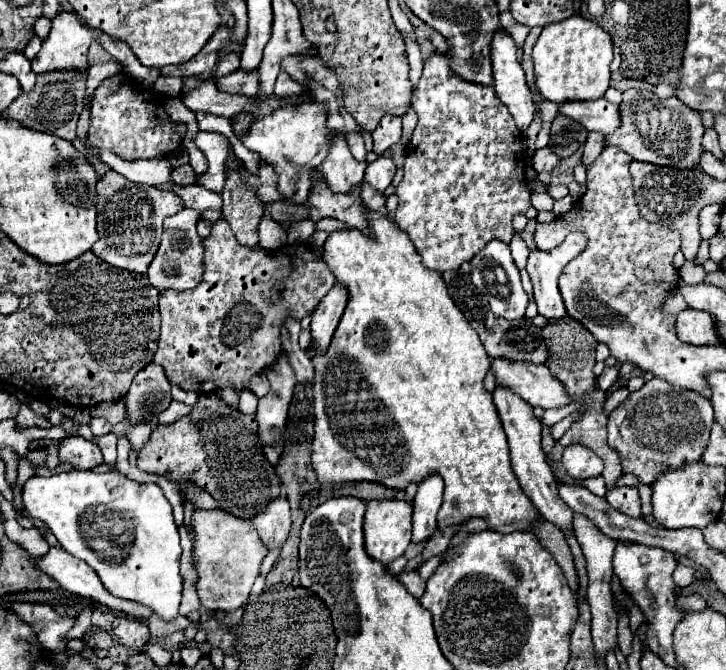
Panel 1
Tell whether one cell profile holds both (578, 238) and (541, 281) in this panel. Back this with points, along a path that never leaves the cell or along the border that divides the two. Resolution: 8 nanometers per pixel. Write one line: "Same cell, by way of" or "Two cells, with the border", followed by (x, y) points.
Same cell, by way of (569, 242)

